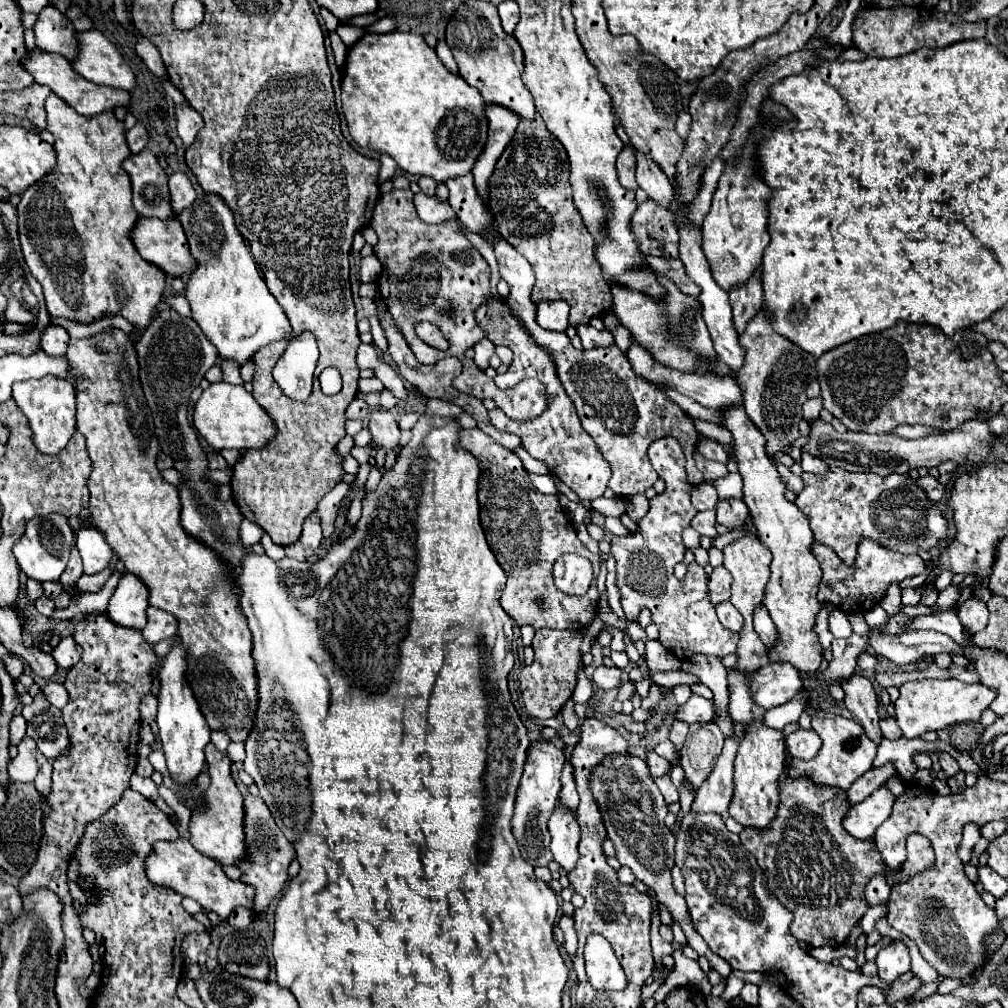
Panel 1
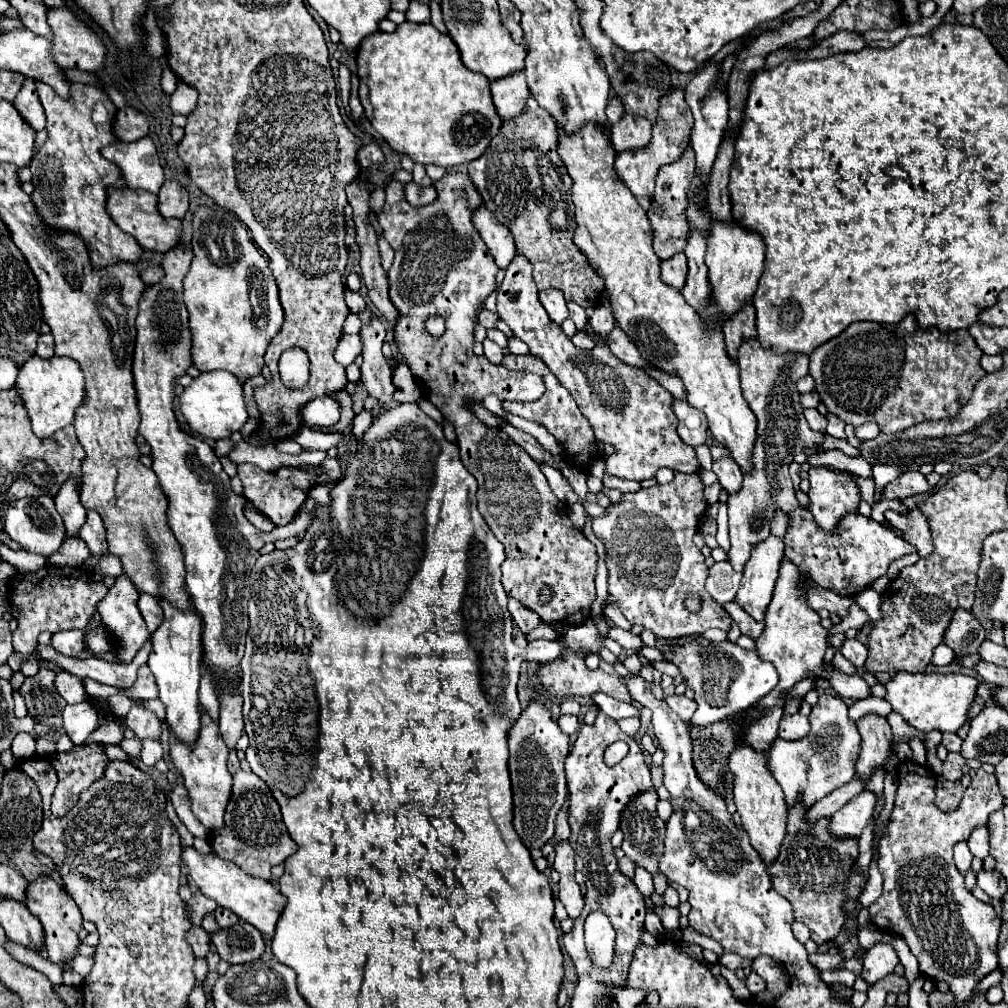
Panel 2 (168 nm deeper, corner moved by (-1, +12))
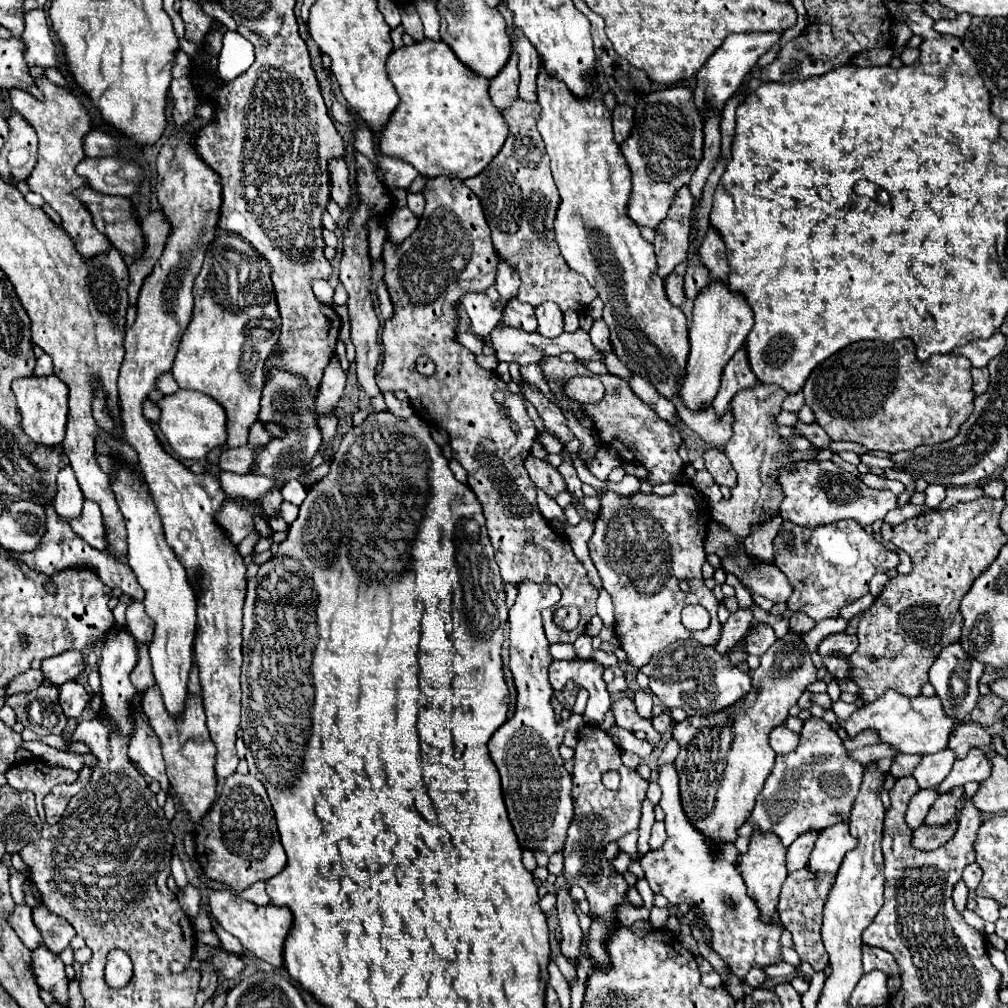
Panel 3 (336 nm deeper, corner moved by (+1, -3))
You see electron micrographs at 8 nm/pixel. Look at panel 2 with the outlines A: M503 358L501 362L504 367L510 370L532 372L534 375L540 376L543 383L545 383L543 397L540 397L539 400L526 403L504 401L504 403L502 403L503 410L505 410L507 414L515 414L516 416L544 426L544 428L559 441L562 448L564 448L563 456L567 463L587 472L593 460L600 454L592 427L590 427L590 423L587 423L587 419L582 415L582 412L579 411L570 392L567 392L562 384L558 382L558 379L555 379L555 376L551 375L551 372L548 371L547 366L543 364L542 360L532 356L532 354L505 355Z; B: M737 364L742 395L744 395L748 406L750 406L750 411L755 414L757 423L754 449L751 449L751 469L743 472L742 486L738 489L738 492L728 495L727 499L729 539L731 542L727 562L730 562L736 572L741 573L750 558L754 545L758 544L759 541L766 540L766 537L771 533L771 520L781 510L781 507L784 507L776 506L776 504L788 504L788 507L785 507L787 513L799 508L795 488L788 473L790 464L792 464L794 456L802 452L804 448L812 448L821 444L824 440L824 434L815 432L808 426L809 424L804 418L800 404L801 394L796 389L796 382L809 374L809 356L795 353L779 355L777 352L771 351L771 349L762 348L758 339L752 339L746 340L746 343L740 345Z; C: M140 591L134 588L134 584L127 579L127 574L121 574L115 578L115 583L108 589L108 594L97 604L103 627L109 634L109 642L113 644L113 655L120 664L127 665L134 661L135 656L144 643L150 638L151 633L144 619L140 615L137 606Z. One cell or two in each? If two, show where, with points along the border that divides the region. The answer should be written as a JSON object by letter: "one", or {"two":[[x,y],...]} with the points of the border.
{"A":"one","B":"one","C":"one"}

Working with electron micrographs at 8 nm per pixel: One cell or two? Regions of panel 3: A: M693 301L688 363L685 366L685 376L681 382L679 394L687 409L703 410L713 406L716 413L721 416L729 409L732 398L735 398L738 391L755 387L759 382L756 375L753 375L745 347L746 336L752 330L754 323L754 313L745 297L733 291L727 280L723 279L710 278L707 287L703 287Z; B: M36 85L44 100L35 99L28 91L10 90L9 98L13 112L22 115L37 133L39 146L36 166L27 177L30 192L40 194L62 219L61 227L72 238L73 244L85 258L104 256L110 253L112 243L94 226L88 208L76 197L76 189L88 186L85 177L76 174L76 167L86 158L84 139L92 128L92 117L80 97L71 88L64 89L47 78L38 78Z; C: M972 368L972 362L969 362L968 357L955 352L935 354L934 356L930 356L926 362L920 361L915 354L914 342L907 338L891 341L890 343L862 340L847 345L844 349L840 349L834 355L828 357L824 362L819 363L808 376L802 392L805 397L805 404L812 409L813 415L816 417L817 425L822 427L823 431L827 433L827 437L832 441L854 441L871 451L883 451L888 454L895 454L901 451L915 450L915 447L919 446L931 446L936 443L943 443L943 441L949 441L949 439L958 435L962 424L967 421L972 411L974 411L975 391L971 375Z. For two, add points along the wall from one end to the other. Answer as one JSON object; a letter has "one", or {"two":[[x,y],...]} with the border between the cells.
{"A":{"two":[[744,346],[723,367],[718,389],[711,403],[712,405]]},"B":"one","C":"one"}

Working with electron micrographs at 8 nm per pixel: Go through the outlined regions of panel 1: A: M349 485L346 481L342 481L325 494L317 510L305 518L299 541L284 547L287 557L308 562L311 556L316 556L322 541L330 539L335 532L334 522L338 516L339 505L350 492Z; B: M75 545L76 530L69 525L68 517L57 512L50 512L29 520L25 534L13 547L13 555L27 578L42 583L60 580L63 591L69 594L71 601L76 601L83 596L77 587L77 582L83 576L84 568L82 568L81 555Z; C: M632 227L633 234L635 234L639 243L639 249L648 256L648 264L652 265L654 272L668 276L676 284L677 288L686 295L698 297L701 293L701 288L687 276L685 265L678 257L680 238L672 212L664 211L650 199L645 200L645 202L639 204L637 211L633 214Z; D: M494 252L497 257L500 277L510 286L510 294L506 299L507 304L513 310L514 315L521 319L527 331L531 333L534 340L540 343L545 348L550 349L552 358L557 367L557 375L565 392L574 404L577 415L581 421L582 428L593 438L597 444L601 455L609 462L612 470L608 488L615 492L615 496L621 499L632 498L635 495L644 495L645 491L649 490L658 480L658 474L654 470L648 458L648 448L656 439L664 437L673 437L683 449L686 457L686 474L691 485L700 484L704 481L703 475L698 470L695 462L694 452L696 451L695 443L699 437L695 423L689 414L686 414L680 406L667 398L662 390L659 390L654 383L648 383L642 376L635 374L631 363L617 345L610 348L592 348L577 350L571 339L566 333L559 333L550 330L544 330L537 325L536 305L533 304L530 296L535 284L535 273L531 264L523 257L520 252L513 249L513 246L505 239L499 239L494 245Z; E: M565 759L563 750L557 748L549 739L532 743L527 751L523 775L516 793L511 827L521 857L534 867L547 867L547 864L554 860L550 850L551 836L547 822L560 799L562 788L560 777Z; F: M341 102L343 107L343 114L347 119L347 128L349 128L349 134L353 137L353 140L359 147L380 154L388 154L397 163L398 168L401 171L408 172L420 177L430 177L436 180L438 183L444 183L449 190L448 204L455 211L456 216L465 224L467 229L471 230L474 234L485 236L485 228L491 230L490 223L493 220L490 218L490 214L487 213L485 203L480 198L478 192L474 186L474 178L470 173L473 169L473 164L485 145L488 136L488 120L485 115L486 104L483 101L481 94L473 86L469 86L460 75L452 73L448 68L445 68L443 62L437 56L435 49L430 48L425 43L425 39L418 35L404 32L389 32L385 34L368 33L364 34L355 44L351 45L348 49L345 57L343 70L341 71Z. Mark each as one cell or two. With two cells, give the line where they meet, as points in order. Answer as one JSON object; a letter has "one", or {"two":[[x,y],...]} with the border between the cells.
{"A":{"two":[[316,510],[316,514],[320,518],[321,537],[323,539]]},"B":{"two":[[75,548],[69,555],[60,579]]},"C":{"two":[[677,257],[651,256],[649,258]]},"D":"one","E":"one","F":{"two":[[469,173],[450,176],[444,183]]}}

